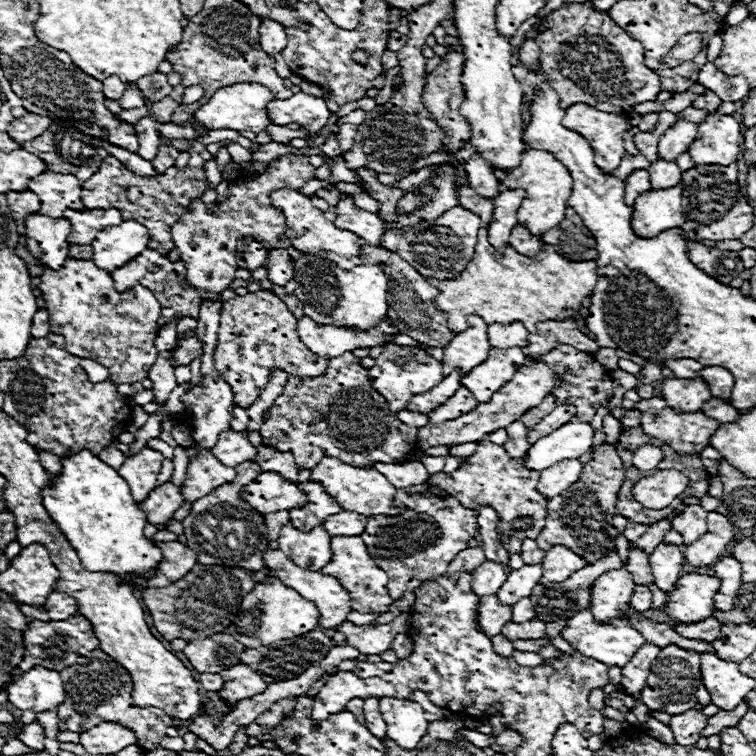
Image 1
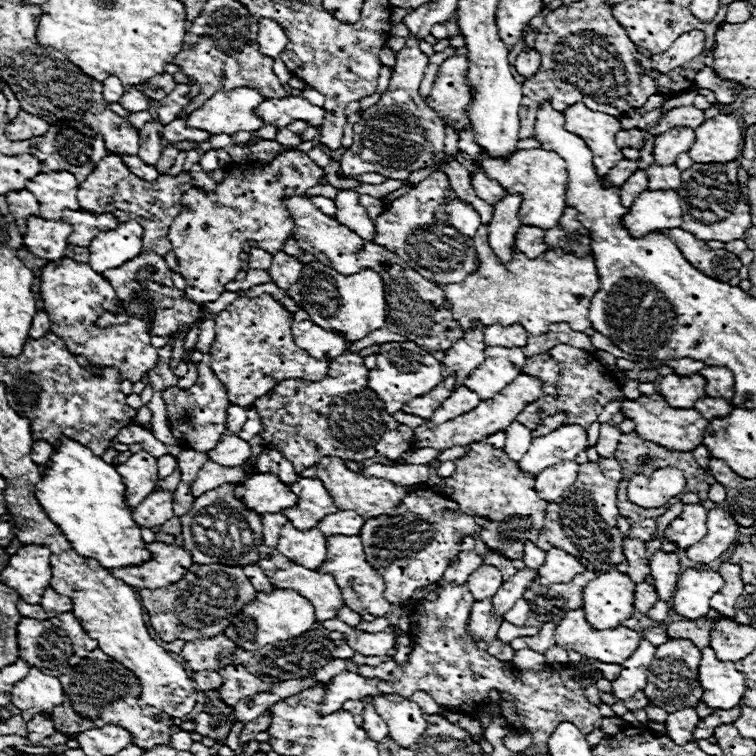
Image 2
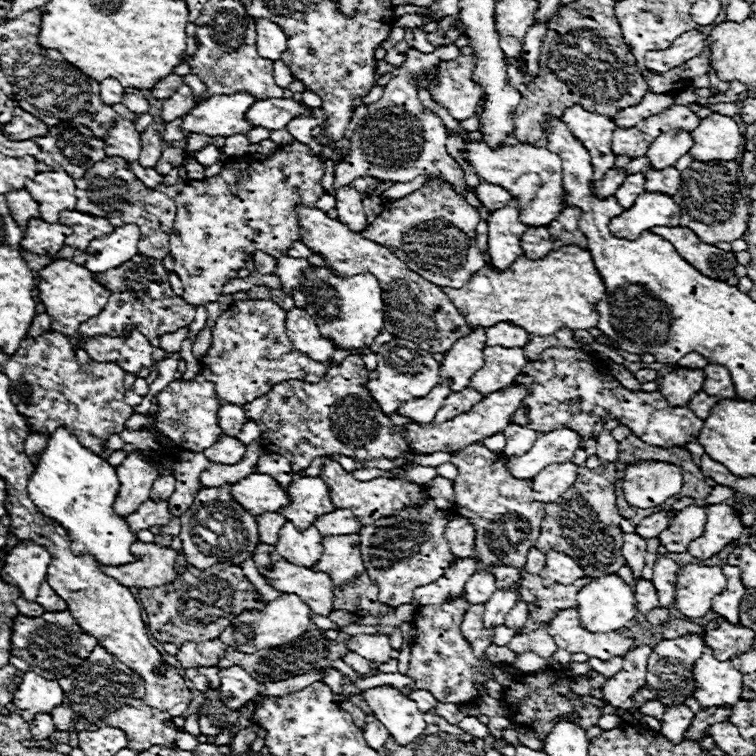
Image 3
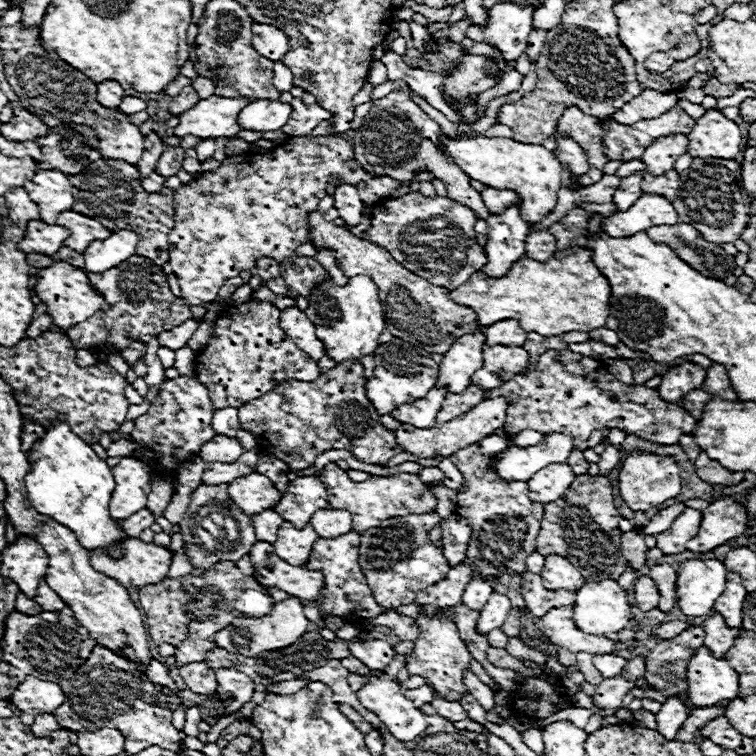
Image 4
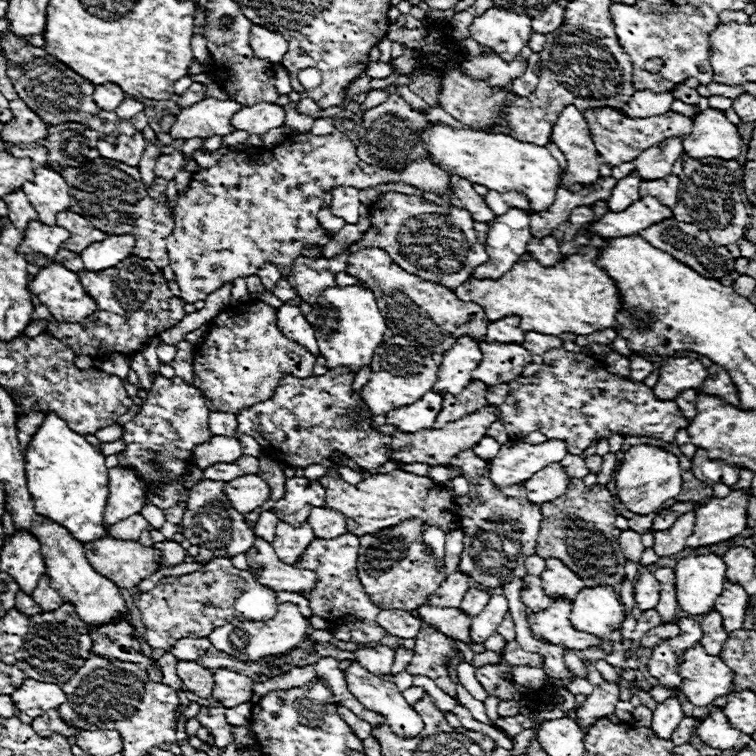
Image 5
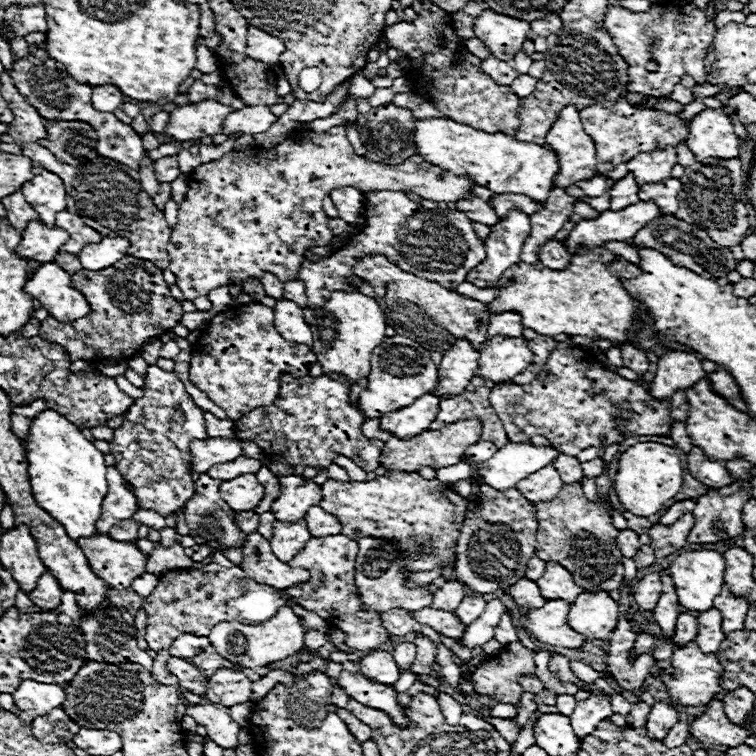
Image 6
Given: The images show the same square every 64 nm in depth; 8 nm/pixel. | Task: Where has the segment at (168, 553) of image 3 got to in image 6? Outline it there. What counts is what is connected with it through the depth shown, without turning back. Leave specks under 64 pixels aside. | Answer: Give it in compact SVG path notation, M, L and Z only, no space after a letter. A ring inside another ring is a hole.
M108 536L80 538L76 544L88 558L96 576L100 576L112 590L130 588L132 580L146 572L144 566L148 558L136 544L120 544Z

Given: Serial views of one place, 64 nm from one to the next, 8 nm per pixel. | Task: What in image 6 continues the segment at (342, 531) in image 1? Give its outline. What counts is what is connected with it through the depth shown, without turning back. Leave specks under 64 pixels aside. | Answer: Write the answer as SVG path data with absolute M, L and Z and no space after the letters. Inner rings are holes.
M314 506L308 510L308 514L304 516L304 522L308 524L308 530L312 532L312 536L316 538L324 538L324 536L334 536L340 532L340 522L324 512L320 506Z

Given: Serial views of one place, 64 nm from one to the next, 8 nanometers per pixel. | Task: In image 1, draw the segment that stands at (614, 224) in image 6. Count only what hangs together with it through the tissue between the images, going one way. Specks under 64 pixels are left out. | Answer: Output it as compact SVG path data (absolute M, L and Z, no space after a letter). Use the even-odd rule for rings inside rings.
M682 184L666 190L648 190L636 198L632 208L632 230L642 238L658 236L686 222L682 210Z

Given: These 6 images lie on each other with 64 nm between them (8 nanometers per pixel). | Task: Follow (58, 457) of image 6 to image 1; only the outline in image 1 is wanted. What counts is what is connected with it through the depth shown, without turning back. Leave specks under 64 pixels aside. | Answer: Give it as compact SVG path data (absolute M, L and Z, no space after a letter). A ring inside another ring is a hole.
M90 450L62 456L60 462L62 472L52 476L50 488L42 488L42 500L60 532L80 556L84 568L114 572L122 580L126 580L124 576L128 572L154 572L162 560L162 552L144 536L146 514L132 500L126 480Z

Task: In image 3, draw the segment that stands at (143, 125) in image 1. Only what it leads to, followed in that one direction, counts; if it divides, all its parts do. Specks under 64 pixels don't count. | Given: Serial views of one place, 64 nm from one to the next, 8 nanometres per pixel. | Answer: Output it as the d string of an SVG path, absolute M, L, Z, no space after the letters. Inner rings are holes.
M148 126L142 132L142 152L140 152L140 160L138 160L142 164L142 168L154 168L154 164L162 156L164 148L166 148L166 142L162 140L160 132L154 130L152 126Z

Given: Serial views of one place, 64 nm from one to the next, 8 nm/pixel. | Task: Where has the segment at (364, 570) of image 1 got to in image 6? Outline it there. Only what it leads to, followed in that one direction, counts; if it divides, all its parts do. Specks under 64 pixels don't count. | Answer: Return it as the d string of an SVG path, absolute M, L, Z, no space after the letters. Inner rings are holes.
M344 534L308 540L304 550L296 558L292 558L288 564L308 568L308 572L312 572L312 580L308 580L308 584L296 584L296 588L286 588L284 594L296 598L302 608L316 612L326 622L330 622L338 630L342 630L346 634L344 644L348 648L368 653L380 648L380 646L376 646L378 642L386 644L390 634L382 626L380 614L376 610L370 610L368 606L364 606L356 594L356 588L354 588L356 554L358 554L358 542Z

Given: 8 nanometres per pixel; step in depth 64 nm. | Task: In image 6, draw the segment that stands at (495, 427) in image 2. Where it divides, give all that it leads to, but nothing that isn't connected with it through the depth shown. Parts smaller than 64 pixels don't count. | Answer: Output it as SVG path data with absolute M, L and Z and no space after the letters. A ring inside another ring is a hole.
M458 420L454 424L448 424L442 430L428 430L418 436L412 436L408 440L400 440L400 438L392 436L380 452L380 466L388 468L390 472L418 472L424 466L446 468L446 466L458 464L464 450L478 442L480 430L482 430L482 426L478 420Z

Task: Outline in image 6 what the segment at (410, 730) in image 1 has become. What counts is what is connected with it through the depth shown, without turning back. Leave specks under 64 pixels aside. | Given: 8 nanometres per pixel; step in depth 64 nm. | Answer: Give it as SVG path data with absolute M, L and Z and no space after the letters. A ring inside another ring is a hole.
M344 662L342 664L340 686L356 702L388 712L394 718L396 724L406 724L404 710L396 704L394 688L370 682L364 674L360 674L360 666L358 664L354 664L354 662Z

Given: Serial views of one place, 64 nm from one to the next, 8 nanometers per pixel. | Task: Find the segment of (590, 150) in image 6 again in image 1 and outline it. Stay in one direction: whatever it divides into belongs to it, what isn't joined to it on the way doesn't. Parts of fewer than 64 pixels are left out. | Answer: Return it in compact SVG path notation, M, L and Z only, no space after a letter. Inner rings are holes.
M572 104L562 120L566 128L580 132L596 152L596 166L604 172L618 168L624 156L624 134L630 130L624 116L594 110L588 104Z

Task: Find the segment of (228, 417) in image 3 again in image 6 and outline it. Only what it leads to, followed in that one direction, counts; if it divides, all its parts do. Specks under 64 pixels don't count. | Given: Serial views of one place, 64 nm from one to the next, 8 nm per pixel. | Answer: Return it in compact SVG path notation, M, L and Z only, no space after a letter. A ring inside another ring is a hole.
M204 412L204 420L206 420L208 436L212 436L212 438L216 438L216 436L234 436L234 422L232 420L218 420L210 412Z

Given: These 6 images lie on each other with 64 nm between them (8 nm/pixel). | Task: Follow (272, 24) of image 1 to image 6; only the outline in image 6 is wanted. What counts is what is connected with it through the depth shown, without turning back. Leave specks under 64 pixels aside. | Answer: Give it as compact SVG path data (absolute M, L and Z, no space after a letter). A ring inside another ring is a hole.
M248 26L248 56L252 56L254 60L260 60L264 64L276 66L280 64L280 54L284 52L284 42L272 34L266 34L254 26Z

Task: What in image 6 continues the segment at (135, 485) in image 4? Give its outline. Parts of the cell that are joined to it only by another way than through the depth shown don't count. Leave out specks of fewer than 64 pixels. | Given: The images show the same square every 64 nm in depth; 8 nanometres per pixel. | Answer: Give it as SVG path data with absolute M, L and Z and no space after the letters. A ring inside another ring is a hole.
M108 466L108 496L104 496L102 516L96 522L96 532L108 534L116 522L128 520L136 510L136 496L124 486L120 472L114 466Z

